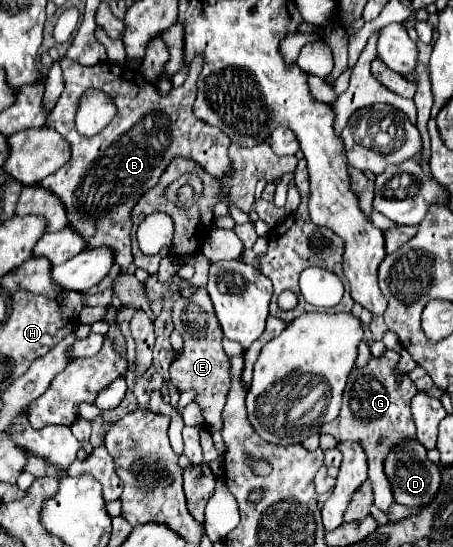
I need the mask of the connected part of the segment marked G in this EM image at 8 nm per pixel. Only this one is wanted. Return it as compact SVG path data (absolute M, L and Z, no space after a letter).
M387 351L381 357L371 357L365 367L353 369L349 373L349 381L345 385L345 397L341 403L341 413L335 421L321 425L319 433L329 433L335 439L357 441L365 449L367 463L369 463L369 481L373 483L375 493L375 507L387 513L393 503L393 491L389 479L385 477L383 463L389 455L391 447L401 445L403 441L415 439L415 423L411 417L411 399L415 397L417 389L411 379L405 375L401 383L395 383L395 365L399 361L399 353Z

